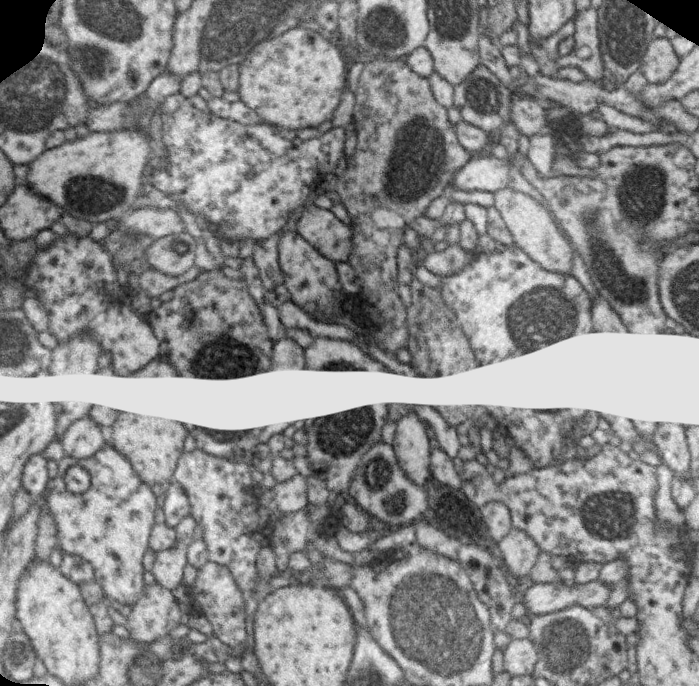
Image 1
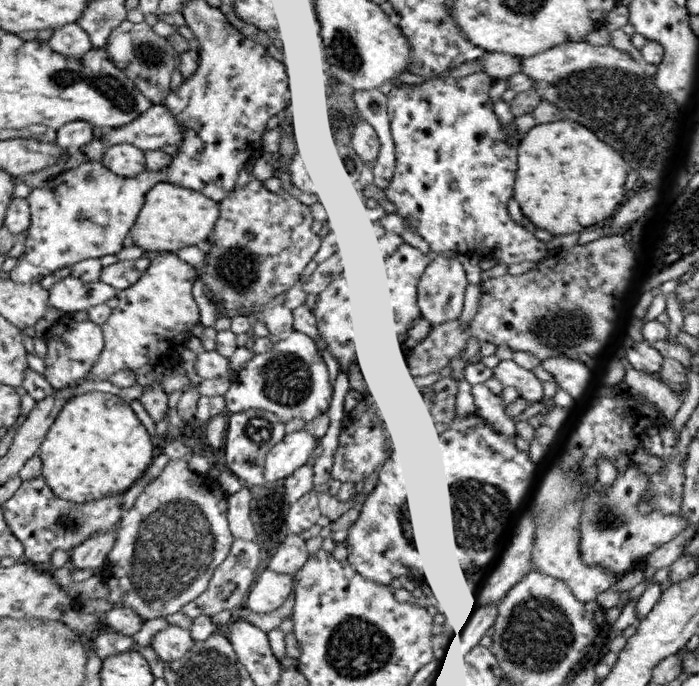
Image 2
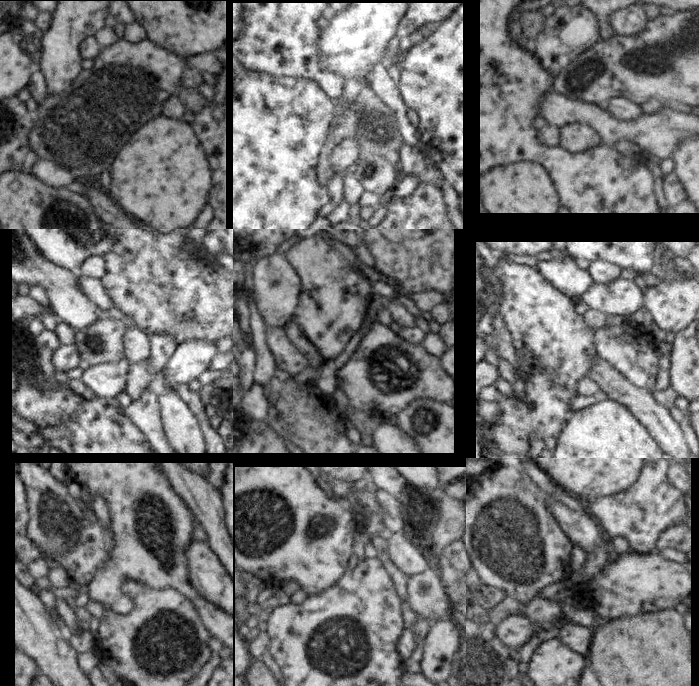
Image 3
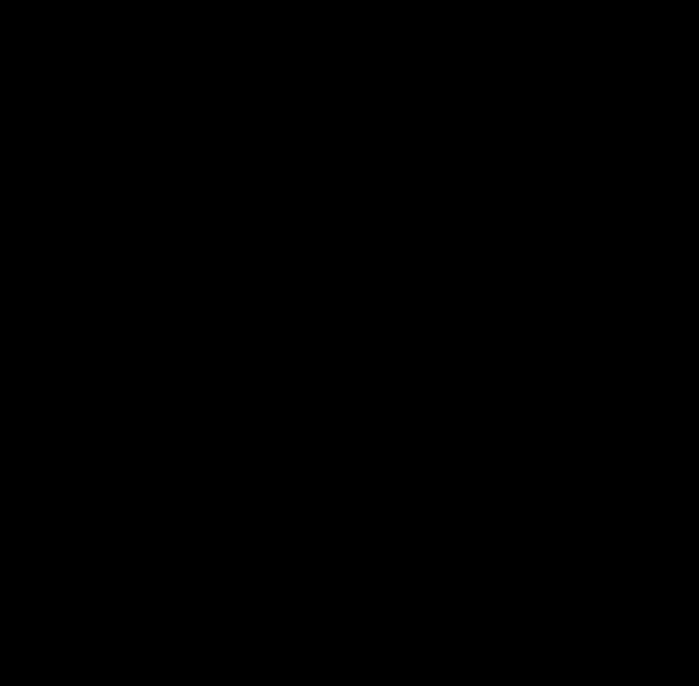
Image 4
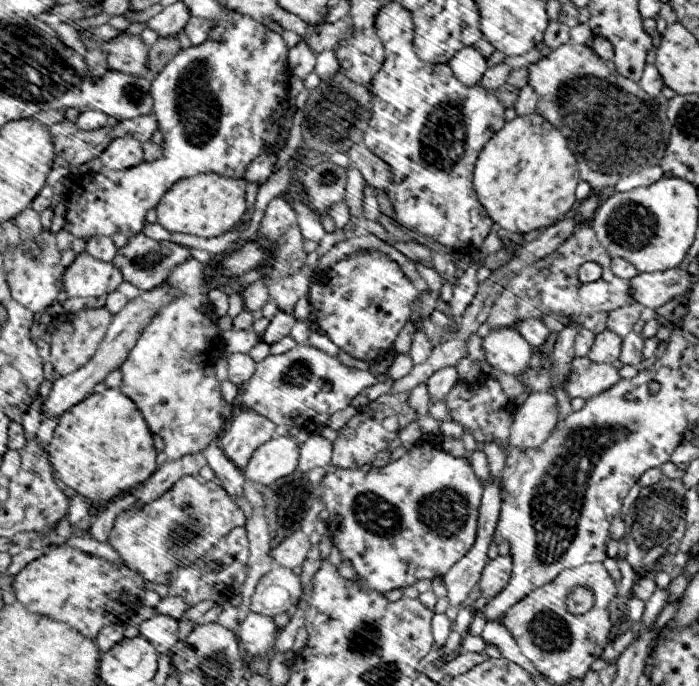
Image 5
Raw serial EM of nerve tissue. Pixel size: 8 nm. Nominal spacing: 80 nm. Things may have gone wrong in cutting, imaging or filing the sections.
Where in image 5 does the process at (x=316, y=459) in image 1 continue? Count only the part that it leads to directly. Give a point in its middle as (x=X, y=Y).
(x=304, y=389)

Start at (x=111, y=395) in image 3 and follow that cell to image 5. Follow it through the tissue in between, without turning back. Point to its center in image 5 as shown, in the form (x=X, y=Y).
(x=586, y=379)

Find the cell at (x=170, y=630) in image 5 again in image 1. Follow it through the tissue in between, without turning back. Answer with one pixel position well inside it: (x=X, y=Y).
(x=521, y=655)

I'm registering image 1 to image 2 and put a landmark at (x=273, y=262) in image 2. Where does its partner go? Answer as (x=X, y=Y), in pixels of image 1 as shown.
(x=238, y=327)

